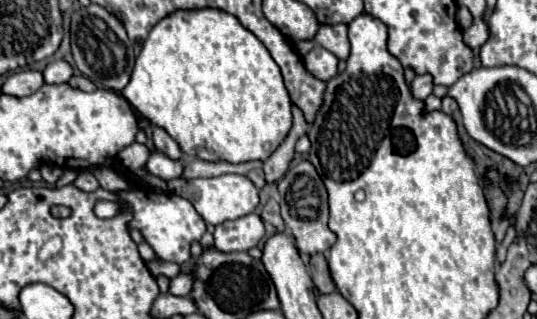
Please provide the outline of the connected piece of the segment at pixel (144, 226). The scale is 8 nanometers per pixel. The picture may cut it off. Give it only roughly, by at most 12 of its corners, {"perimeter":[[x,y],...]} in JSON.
{"perimeter":[[132,188],[100,200],[98,218],[128,206],[140,230],[166,262],[190,260],[206,222],[180,196]]}

